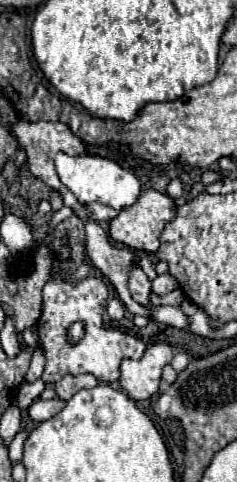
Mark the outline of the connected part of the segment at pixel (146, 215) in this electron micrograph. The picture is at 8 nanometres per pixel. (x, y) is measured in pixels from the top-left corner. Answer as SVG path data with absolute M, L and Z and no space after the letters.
M148 189L144 191L138 201L126 209L120 211L120 215L116 219L110 221L110 237L116 243L124 243L130 249L140 249L140 251L148 251L148 253L156 253L158 251L158 237L164 229L164 225L176 215L176 205L174 199L168 197L166 193L160 193L156 189Z

